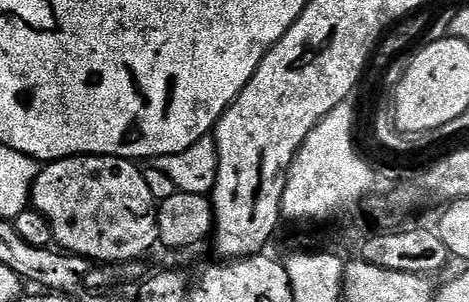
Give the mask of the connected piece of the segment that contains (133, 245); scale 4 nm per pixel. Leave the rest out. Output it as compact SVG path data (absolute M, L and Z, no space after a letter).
M62 157L59 161L53 161L44 164L39 170L37 179L31 188L31 205L33 209L41 214L49 223L54 244L60 250L66 251L76 257L85 257L92 263L135 263L143 257L151 248L159 245L159 211L157 203L153 199L153 195L149 192L149 187L145 184L145 175L143 169L140 168L134 160L126 157Z

